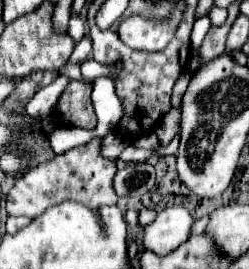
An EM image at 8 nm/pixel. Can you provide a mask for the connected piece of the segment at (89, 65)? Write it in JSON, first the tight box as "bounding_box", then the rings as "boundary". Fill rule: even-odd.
{"bounding_box":[81,59,123,81],"boundary":[[[87,59],[81,65],[81,75],[87,81],[93,81],[97,77],[107,77],[107,79],[113,79],[115,81],[117,79],[117,73],[121,69],[123,69],[123,63],[121,61],[117,61],[115,65],[103,65],[103,63],[97,63],[95,59]]]}

